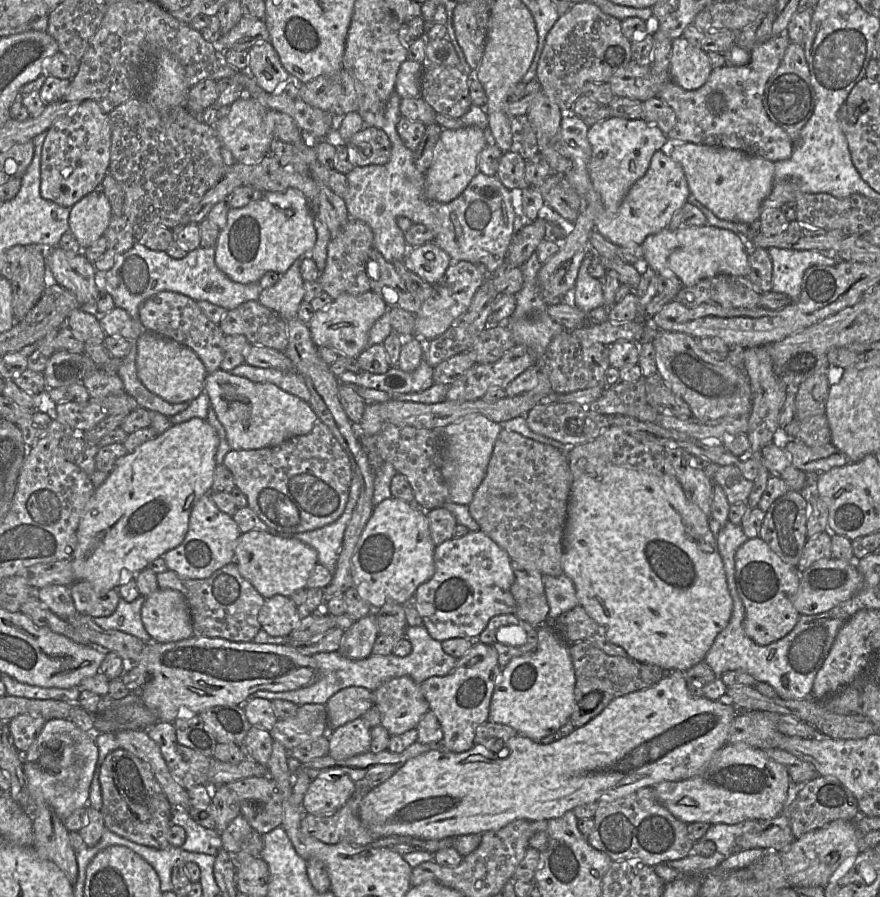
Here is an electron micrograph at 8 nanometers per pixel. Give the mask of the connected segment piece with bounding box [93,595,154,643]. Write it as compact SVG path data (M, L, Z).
M140 595L133 602L120 597L117 608L107 617L95 617L93 621L103 630L120 631L135 636L145 643L154 642L141 620L141 608L145 597Z

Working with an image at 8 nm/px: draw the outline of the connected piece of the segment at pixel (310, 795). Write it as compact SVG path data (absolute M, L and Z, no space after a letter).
M348 775L313 779L303 798L303 808L316 816L333 815L349 801L356 788L357 784Z

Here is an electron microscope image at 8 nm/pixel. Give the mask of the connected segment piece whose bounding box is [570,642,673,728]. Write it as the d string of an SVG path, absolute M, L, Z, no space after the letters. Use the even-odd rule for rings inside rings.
M588 642L571 644L570 654L576 675L574 708L570 716L575 728L586 725L614 699L655 686L673 672L656 665L639 663L630 657L609 656Z

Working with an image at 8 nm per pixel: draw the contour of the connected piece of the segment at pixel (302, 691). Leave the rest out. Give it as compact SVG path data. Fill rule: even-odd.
M424 625L407 626L404 638L410 641L412 650L406 657L398 657L393 653L386 656L370 655L368 658L353 660L342 656L339 652L321 652L312 655L318 670L318 680L310 685L295 690L273 692L259 690L250 695L250 698L262 698L267 700L282 699L295 703L323 704L325 705L330 697L347 687L363 687L373 692L385 682L402 676L410 677L415 683L421 684L423 681L433 676L447 676L454 671L458 659L446 654L440 641L433 639Z

